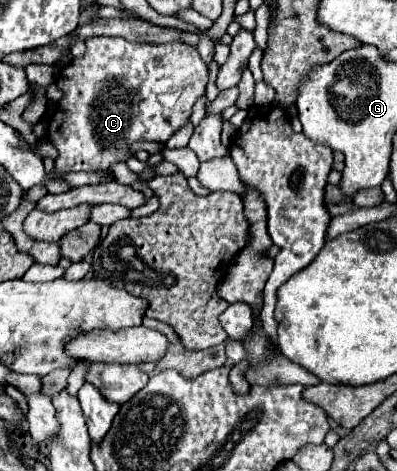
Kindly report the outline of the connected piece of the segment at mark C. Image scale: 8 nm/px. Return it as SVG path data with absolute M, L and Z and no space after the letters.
M93 37L85 41L85 45L87 53L63 67L57 79L57 87L63 91L63 99L47 127L49 141L59 151L55 161L55 175L109 169L117 161L131 157L127 145L133 141L167 143L177 129L187 125L193 113L193 105L199 97L205 95L209 81L207 65L199 57L197 49L179 41L151 45L133 43L121 37Z

